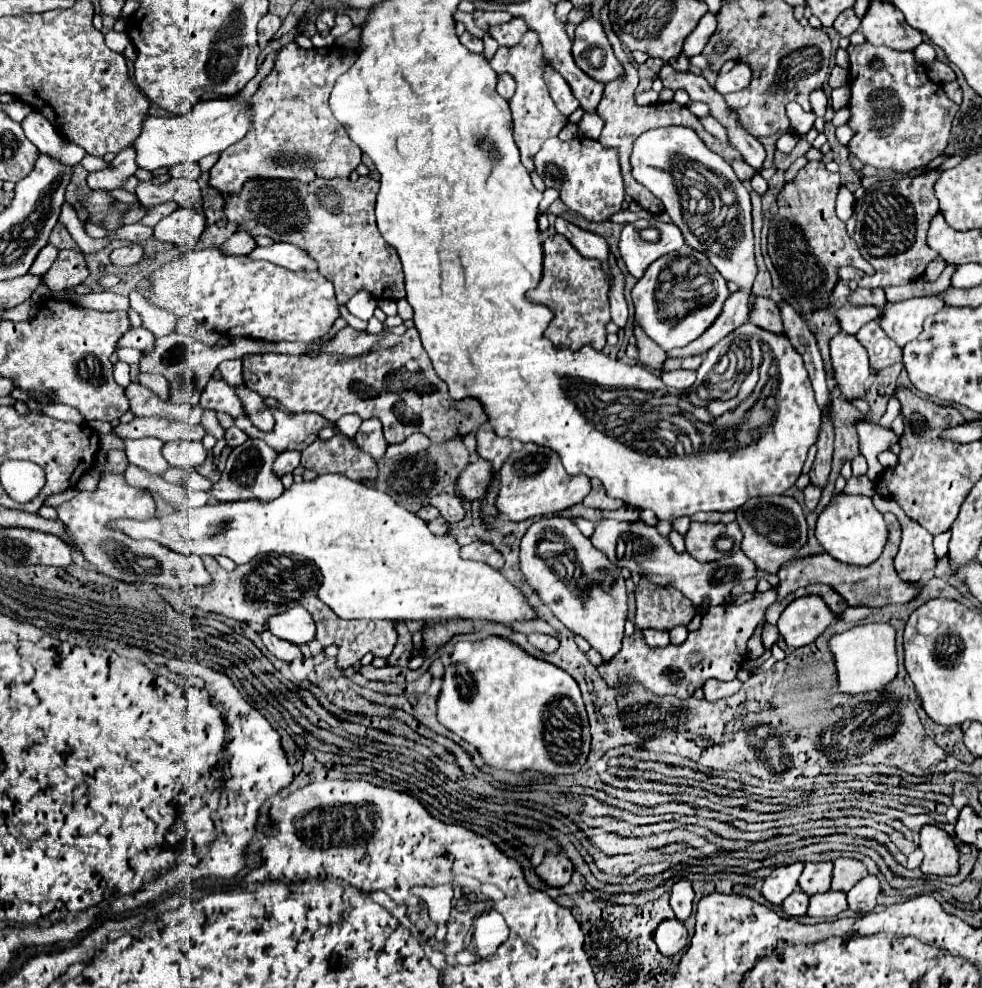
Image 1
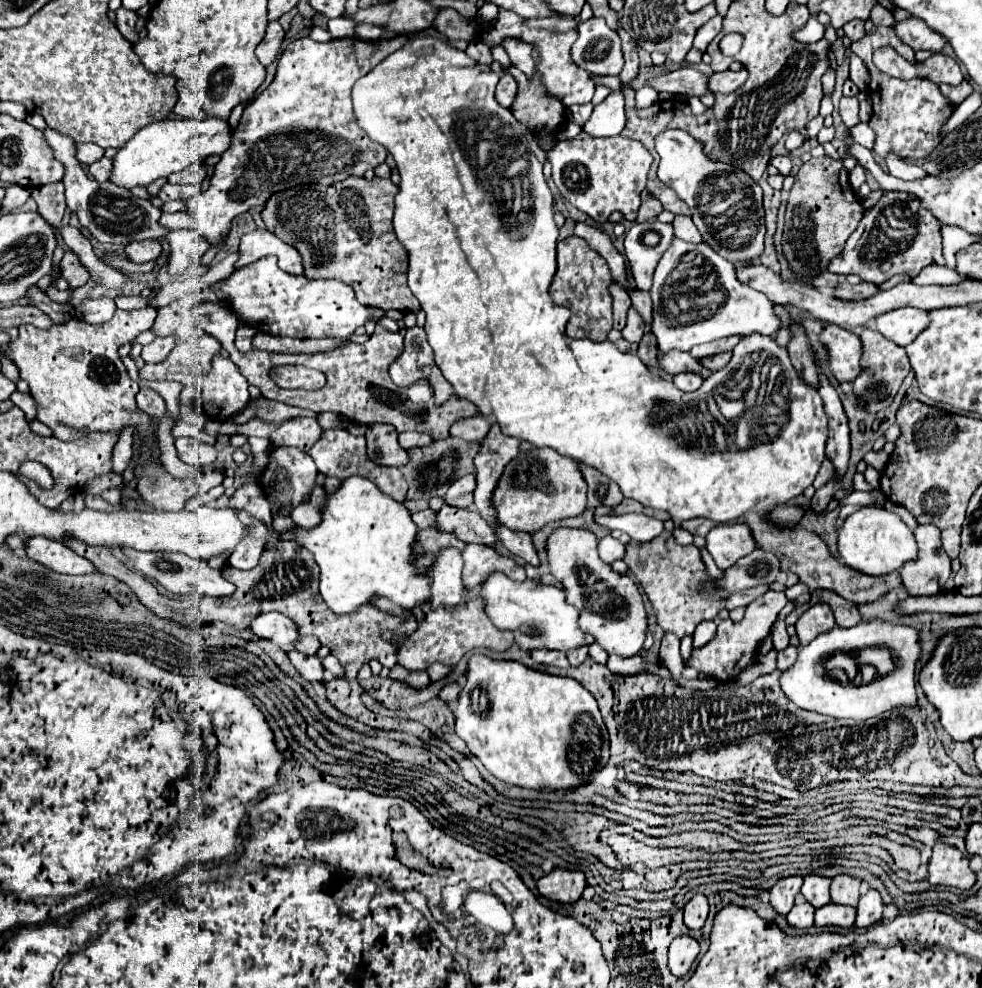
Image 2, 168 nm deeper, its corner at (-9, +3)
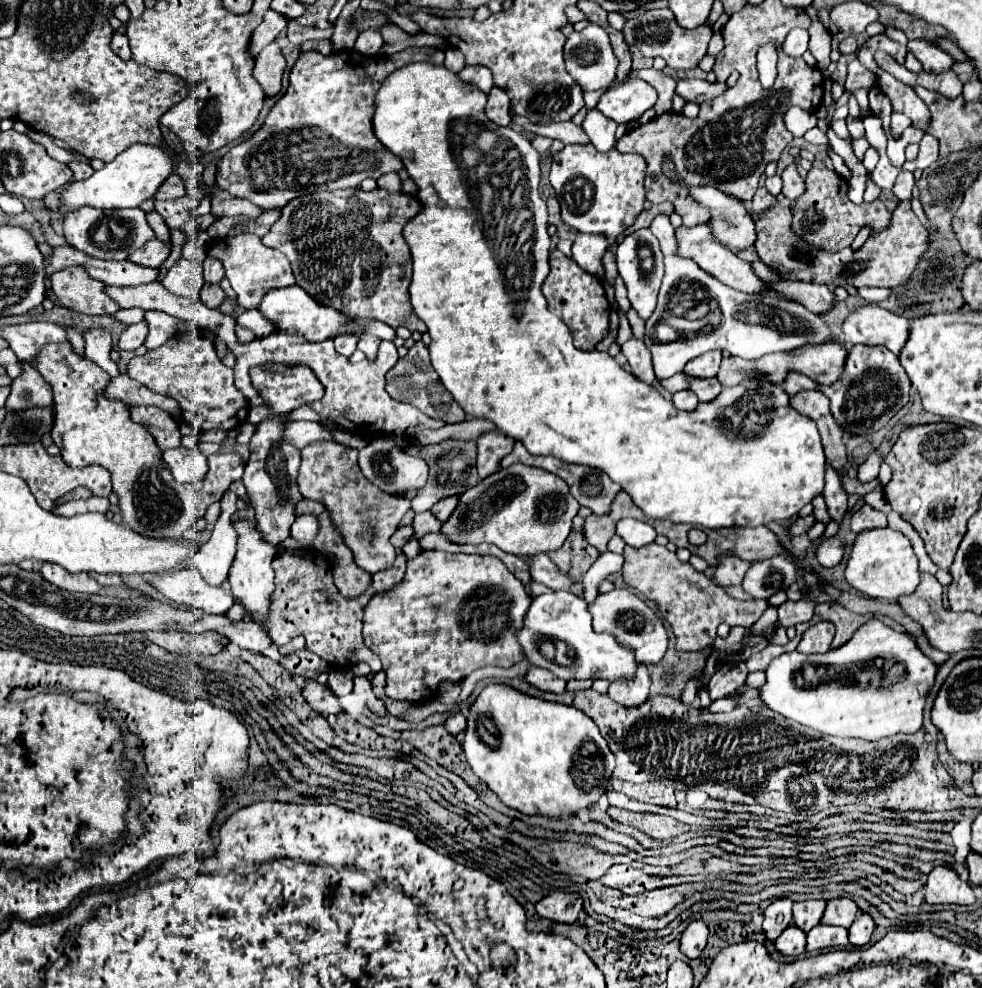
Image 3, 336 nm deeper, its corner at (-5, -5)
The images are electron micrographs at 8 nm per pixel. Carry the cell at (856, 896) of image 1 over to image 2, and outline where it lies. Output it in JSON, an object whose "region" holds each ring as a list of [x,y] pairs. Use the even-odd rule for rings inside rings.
{"region":[[[867,889],[859,899],[855,925],[861,927],[861,929],[869,927],[869,925],[873,925],[881,919],[881,913],[883,913],[883,901],[881,901],[879,891],[877,889]]]}

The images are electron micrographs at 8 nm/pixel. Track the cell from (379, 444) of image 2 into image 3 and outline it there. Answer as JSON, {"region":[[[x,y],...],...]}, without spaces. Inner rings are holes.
{"region":[[[379,437],[379,439],[371,441],[367,447],[363,447],[359,451],[359,467],[361,467],[363,475],[375,487],[381,487],[381,491],[385,491],[385,493],[403,493],[403,491],[421,489],[429,477],[429,467],[425,463],[425,459],[407,455],[389,437]]]}

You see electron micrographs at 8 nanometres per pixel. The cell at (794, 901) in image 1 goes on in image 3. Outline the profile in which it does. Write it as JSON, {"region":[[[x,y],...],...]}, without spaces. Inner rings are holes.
{"region":[[[791,925],[787,927],[785,933],[779,935],[779,939],[775,941],[775,947],[785,957],[799,957],[805,953],[805,933],[795,925]]]}

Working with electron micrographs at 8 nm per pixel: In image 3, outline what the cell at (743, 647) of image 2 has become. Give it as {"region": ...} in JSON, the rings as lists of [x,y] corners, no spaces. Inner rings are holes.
{"region":[[[769,607],[769,609],[761,615],[761,619],[753,625],[751,633],[753,633],[753,635],[761,635],[763,629],[767,629],[767,627],[771,627],[771,625],[775,625],[775,623],[777,623],[777,607]]]}

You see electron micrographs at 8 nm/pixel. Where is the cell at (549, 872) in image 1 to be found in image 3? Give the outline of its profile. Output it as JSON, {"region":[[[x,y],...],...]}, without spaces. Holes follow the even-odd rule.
{"region":[[[549,893],[547,897],[543,897],[537,905],[535,905],[539,917],[545,917],[549,921],[555,923],[575,923],[581,909],[583,909],[583,901],[577,893]]]}

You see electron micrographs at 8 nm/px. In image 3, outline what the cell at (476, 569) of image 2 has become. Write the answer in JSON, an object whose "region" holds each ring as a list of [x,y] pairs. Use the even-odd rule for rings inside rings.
{"region":[[[421,551],[415,559],[407,561],[403,581],[391,591],[377,593],[367,603],[363,615],[363,639],[383,661],[383,671],[387,673],[387,697],[409,703],[429,701],[437,697],[439,685],[445,681],[461,681],[475,669],[487,665],[511,667],[519,663],[525,653],[517,643],[517,631],[521,629],[529,603],[531,599],[525,593],[523,583],[513,577],[497,557]],[[493,591],[511,597],[511,601],[491,601],[489,597]]]}

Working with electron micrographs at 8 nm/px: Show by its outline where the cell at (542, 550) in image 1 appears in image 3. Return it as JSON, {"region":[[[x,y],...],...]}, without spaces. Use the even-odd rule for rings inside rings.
{"region":[[[613,589],[609,593],[599,595],[595,603],[589,605],[589,611],[593,613],[593,629],[597,633],[617,635],[617,639],[621,639],[621,643],[625,643],[625,647],[635,653],[637,661],[653,665],[663,659],[669,645],[669,635],[663,627],[663,621],[635,593],[627,589]]]}

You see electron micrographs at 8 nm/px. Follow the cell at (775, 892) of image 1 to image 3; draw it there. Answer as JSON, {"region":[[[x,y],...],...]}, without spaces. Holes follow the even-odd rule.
{"region":[[[775,899],[765,911],[763,911],[763,931],[769,941],[775,941],[789,925],[791,925],[791,899]]]}

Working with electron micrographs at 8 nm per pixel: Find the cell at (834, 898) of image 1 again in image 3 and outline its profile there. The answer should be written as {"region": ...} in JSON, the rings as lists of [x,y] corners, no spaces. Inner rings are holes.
{"region":[[[817,925],[807,935],[807,953],[823,951],[823,949],[835,949],[845,947],[847,941],[847,929],[843,927],[829,927],[829,925]]]}

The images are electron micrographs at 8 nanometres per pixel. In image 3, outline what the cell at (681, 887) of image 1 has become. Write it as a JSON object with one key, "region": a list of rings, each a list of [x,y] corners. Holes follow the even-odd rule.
{"region":[[[693,921],[681,935],[681,953],[687,959],[697,959],[707,945],[707,925],[703,921]]]}

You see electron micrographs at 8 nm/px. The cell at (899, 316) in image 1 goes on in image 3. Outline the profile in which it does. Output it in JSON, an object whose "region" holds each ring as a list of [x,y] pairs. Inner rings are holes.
{"region":[[[865,305],[845,317],[841,331],[853,345],[883,345],[899,355],[909,337],[909,321],[877,305]]]}

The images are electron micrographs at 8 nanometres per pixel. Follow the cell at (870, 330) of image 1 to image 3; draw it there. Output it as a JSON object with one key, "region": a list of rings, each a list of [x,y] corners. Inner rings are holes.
{"region":[[[853,345],[845,359],[845,369],[837,383],[817,387],[831,401],[831,415],[843,431],[853,435],[873,435],[883,429],[889,419],[909,403],[909,377],[901,367],[897,355],[885,347]]]}

